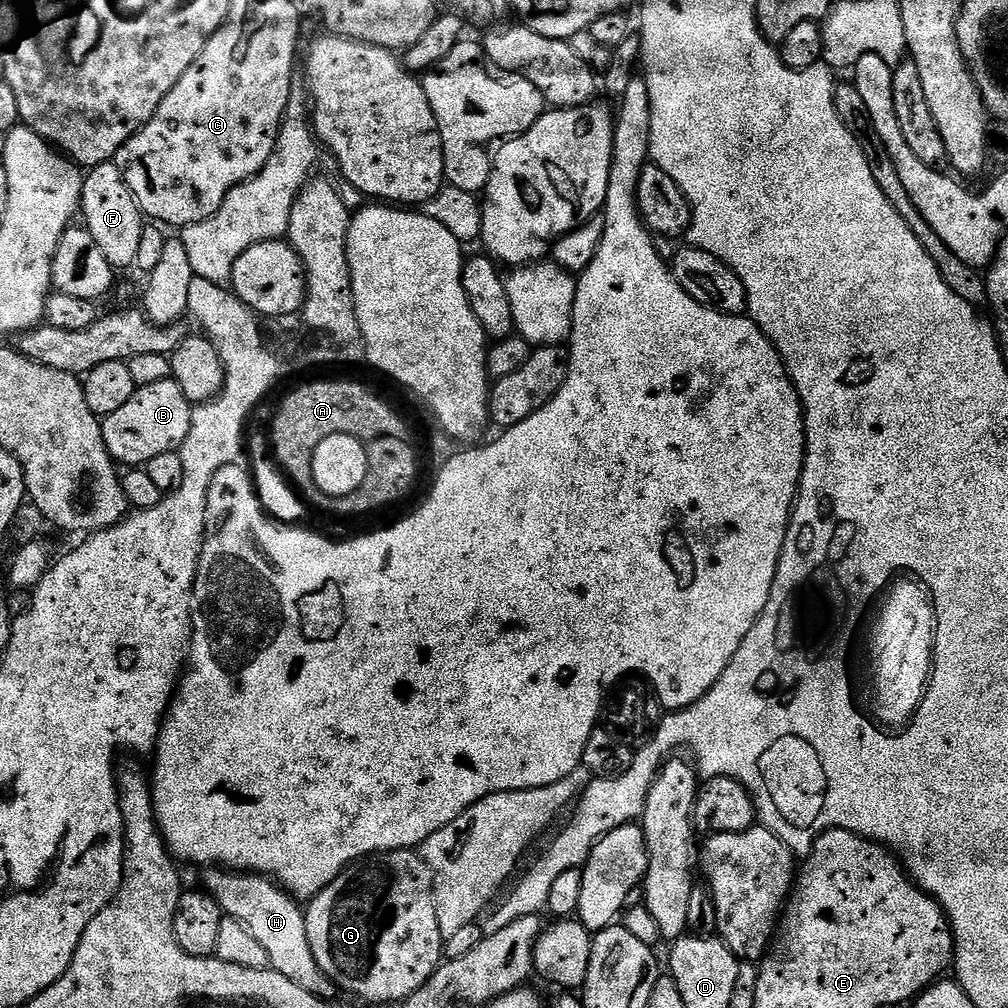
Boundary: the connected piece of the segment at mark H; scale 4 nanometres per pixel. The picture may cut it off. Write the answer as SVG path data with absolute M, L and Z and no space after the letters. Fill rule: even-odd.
M212 866L207 869L203 887L208 895L215 896L225 916L232 916L242 922L258 938L258 943L266 950L269 965L282 978L290 978L294 986L302 986L302 990L313 992L321 998L331 997L334 985L314 962L314 950L310 950L310 942L306 934L304 921L305 909L296 897L285 892L275 880L251 872L234 872L221 870Z

